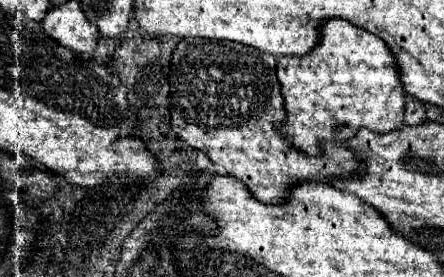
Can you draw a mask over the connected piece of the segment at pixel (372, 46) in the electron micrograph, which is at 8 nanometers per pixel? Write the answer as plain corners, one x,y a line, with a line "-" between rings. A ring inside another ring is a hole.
343,18
323,22
319,42
305,56
277,58
277,78
285,100
285,120
275,126
303,152
319,152
321,142
345,142
359,128
385,134
403,126
407,96
391,50
381,38

